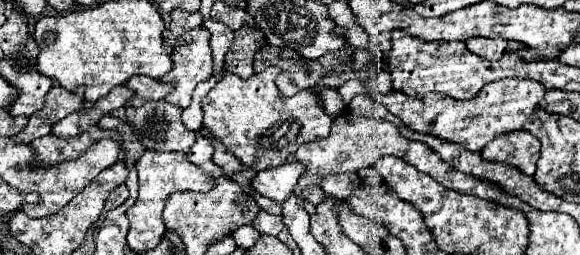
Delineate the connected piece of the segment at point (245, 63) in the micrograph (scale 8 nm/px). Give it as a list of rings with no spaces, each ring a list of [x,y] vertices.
[[[257,27],[237,29],[235,41],[231,43],[225,57],[225,69],[229,73],[247,79],[253,73],[253,57],[261,45],[263,45],[263,33]]]

